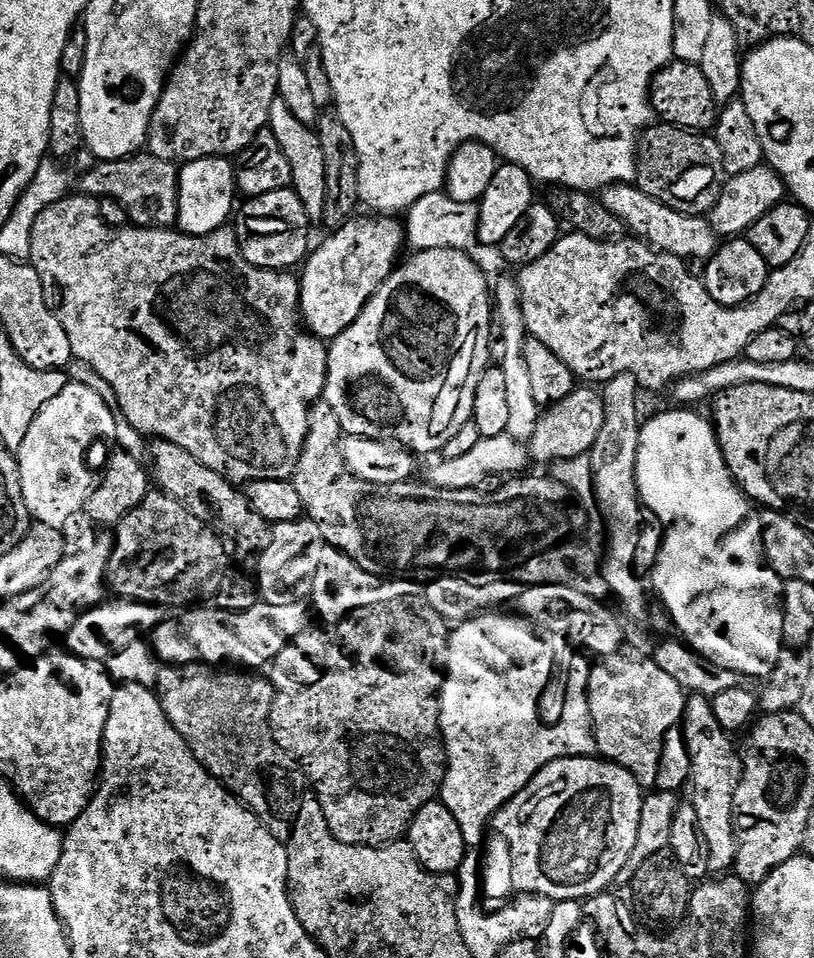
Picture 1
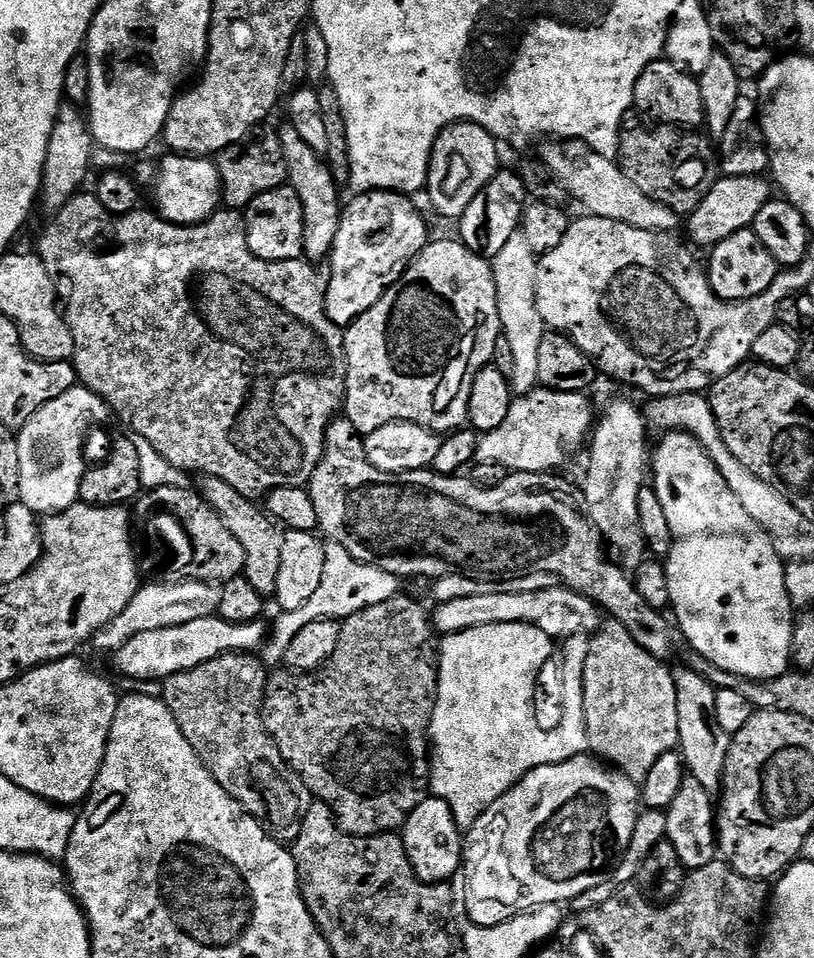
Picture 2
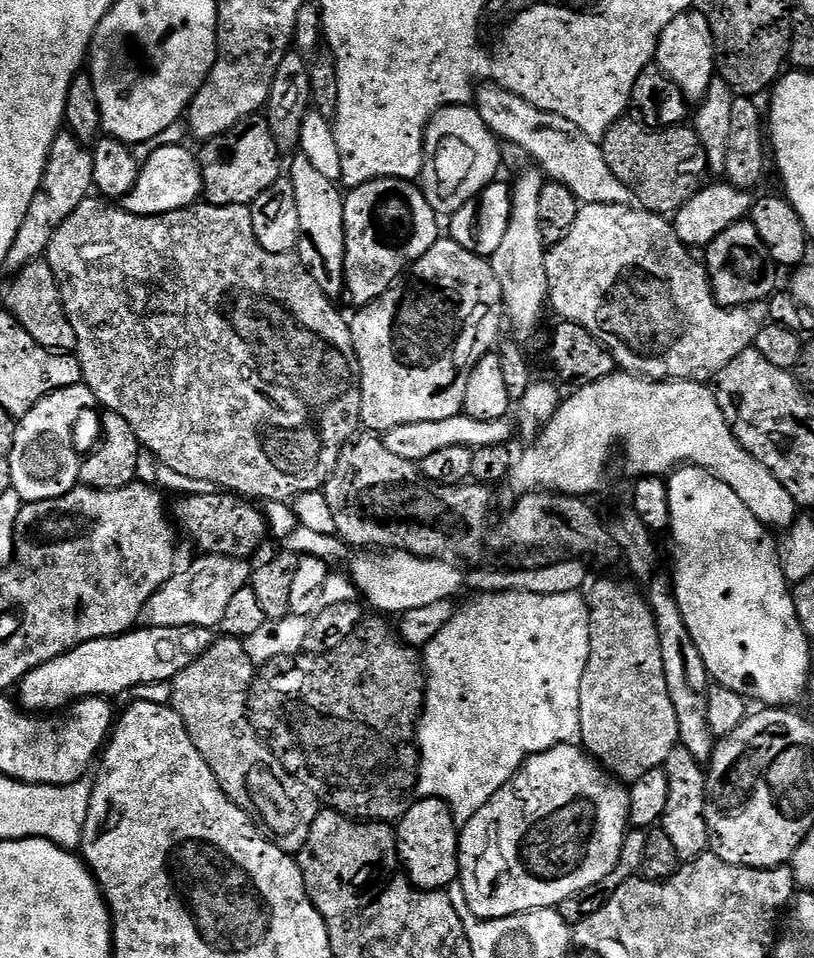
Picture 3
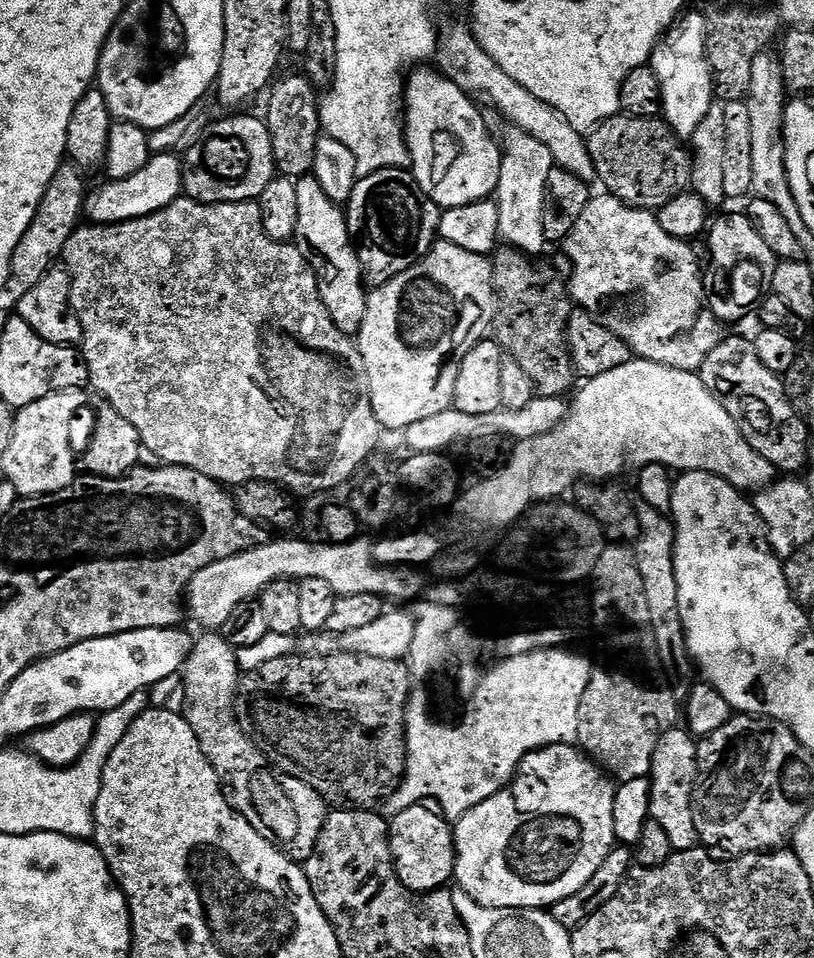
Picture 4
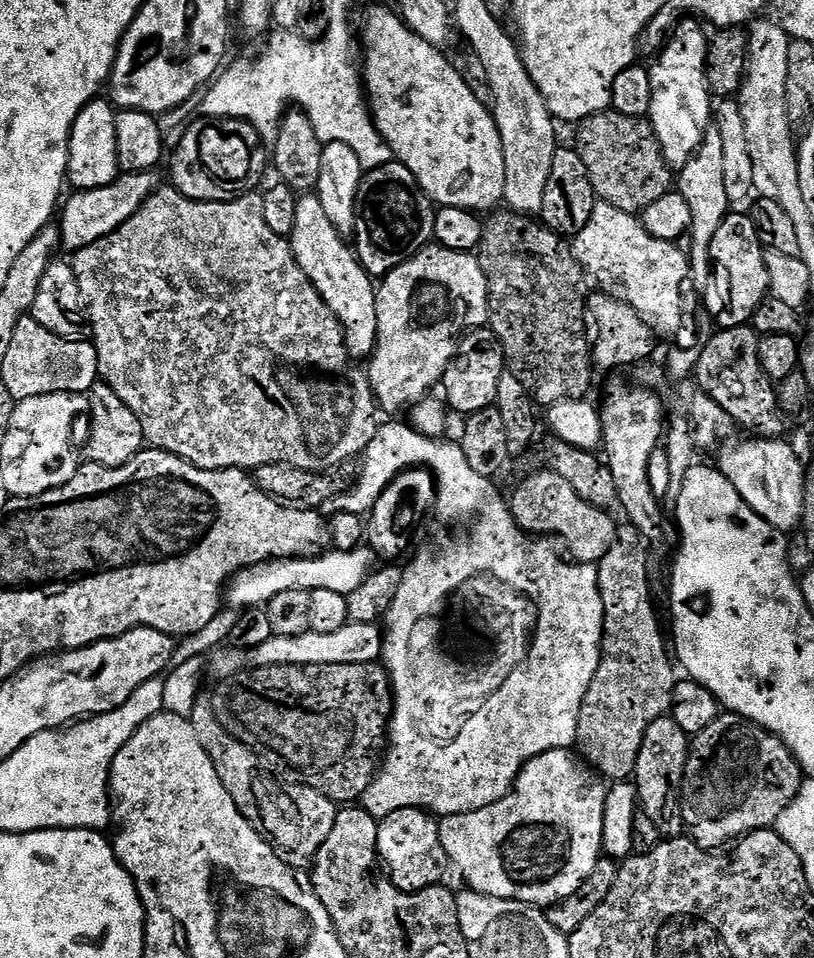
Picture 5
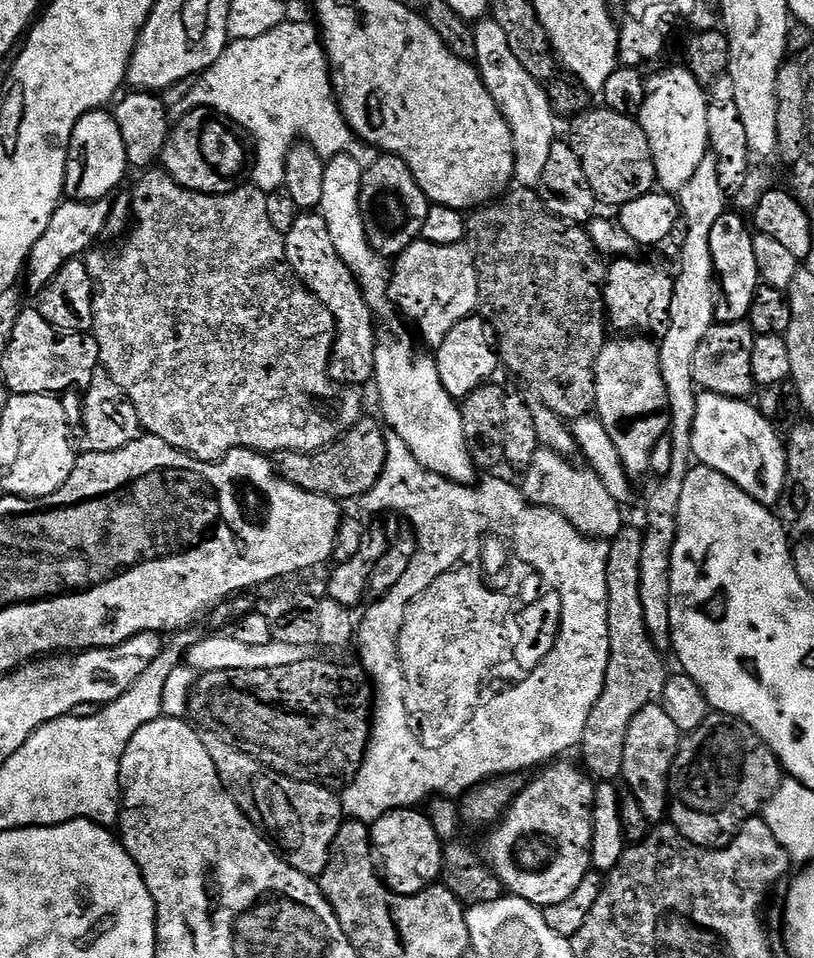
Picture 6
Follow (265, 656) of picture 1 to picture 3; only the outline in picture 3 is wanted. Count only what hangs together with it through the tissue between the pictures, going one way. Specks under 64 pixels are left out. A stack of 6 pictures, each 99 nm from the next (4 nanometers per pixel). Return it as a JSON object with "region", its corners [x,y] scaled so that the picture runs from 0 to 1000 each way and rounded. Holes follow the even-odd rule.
{"region":[[[173,654],[171,658],[154,660],[150,664],[136,664],[124,668],[112,668],[32,704],[22,715],[22,734],[31,743],[41,745],[69,745],[82,740],[96,731],[109,727],[143,729],[146,722],[157,724],[162,718],[176,714],[200,714],[210,712],[229,695],[233,695],[260,672],[263,660],[259,656],[190,656]]]}

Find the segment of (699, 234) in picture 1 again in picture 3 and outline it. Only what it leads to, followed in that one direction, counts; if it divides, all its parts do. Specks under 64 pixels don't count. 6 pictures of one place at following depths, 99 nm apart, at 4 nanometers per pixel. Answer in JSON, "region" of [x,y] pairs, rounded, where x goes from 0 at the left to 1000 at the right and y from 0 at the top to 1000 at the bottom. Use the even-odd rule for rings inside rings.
{"region":[[[603,86],[584,95],[582,112],[606,142],[641,152],[682,191],[694,192],[714,214],[778,212],[776,200],[749,177],[741,153],[726,146],[719,138],[710,136],[705,127],[666,115],[646,106],[646,102],[623,96],[617,89]]]}

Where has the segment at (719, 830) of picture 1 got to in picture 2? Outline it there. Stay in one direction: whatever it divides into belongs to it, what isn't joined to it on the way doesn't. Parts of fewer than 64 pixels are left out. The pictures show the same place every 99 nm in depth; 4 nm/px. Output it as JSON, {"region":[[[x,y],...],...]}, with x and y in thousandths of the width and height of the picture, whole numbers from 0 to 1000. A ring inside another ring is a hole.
{"region":[[[844,695],[829,698],[826,707],[833,724],[833,770],[835,771],[833,784],[840,792],[844,809],[857,812],[857,816],[867,820],[870,828],[883,828],[897,768],[887,762],[887,758],[882,758],[882,748],[877,745],[881,718],[866,706]]]}

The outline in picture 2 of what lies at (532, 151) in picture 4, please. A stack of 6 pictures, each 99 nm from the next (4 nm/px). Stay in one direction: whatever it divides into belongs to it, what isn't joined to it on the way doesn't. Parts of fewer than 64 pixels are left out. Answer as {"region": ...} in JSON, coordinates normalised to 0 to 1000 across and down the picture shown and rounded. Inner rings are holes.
{"region":[[[644,246],[627,248],[617,261],[603,270],[608,294],[608,310],[612,311],[612,328],[620,360],[629,374],[629,388],[625,387],[625,401],[630,412],[644,413],[662,402],[661,366],[671,346],[671,339],[661,328],[658,319],[658,272],[654,259]]]}

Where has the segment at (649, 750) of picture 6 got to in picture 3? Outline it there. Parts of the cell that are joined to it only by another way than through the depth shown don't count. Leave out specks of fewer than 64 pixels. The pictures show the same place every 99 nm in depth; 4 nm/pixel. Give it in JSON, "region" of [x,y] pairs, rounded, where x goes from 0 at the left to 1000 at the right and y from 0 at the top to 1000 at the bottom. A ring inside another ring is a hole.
{"region":[[[832,779],[818,791],[816,807],[823,820],[823,829],[818,833],[818,846],[813,863],[823,874],[828,887],[833,887],[837,900],[855,898],[866,892],[872,885],[870,859],[867,858],[867,825],[870,811],[866,803],[849,789],[842,781]]]}

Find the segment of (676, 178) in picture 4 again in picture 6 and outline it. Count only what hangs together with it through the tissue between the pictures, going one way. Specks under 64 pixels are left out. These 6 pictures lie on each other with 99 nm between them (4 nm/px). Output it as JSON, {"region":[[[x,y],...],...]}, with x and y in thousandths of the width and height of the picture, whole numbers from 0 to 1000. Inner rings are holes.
{"region":[[[727,111],[713,120],[701,122],[699,129],[703,130],[698,134],[695,149],[703,153],[705,161],[710,161],[710,169],[715,169],[725,198],[730,198],[738,214],[753,213],[753,218],[759,219],[769,211],[779,211],[779,207],[789,207],[807,195],[803,161],[799,161],[799,144],[794,144],[794,136],[789,136],[783,122],[759,119],[741,111]]]}

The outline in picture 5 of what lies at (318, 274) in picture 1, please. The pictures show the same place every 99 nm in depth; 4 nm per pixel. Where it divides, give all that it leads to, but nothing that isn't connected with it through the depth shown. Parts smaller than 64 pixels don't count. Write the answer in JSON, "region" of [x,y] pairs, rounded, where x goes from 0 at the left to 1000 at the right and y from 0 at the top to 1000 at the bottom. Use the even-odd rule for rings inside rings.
{"region":[[[483,169],[448,178],[437,204],[435,262],[452,287],[471,290],[532,254],[537,220],[498,171]]]}

